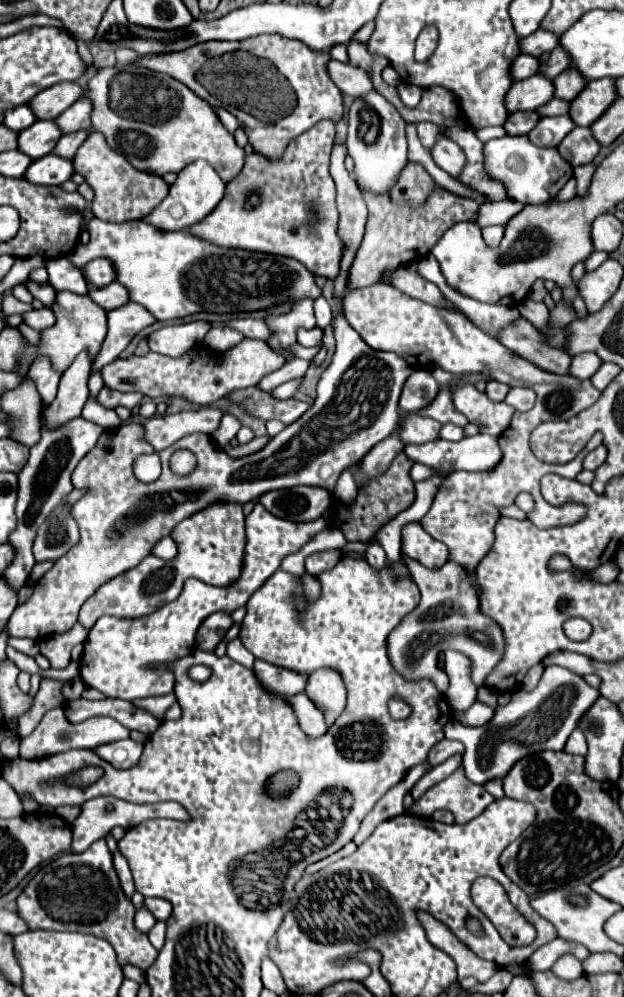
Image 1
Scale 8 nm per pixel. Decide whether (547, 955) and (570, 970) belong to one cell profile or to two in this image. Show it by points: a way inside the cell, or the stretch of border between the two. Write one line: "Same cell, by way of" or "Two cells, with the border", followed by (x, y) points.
Two cells, with the border (551, 971), (552, 966), (561, 956), (566, 954), (571, 954), (582, 961)

